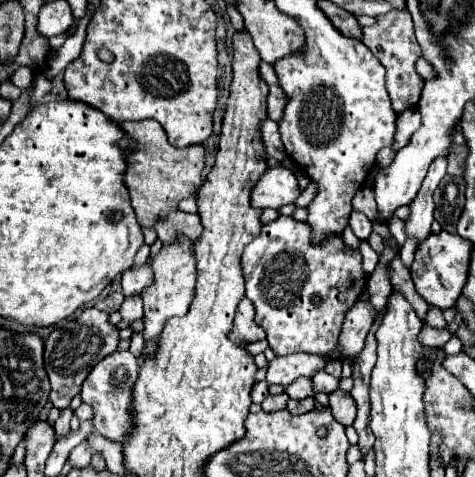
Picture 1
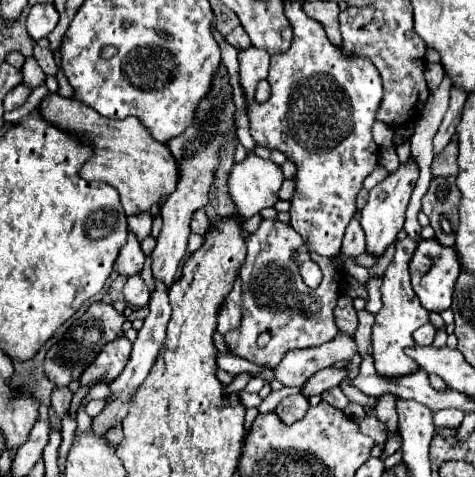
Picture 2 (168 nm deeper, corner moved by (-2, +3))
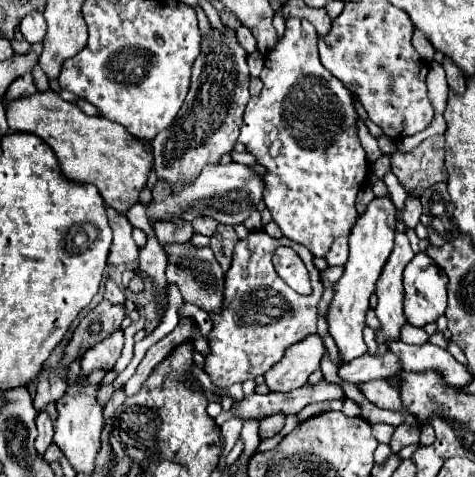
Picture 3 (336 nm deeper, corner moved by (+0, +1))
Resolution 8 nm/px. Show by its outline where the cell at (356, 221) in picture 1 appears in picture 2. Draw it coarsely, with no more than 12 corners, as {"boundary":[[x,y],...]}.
{"boundary":[[357,217],[347,225],[341,253],[359,257],[365,233]]}

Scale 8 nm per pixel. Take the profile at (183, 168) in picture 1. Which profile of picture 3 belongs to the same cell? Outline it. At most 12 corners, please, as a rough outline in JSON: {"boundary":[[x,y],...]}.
{"boundary":[[51,89],[5,111],[41,137],[65,177],[93,183],[125,215],[153,149]]}

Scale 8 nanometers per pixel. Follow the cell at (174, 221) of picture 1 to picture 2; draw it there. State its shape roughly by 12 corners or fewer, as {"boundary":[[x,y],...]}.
{"boundary":[[205,209],[195,211],[191,231],[205,235],[209,219]]}

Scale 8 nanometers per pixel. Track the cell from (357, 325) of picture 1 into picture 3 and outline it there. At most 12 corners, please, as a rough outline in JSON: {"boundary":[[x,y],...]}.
{"boundary":[[321,335],[289,347],[265,373],[271,391],[307,383],[327,353]]}

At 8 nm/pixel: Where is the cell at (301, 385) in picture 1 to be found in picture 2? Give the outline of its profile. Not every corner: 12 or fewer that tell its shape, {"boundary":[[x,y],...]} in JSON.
{"boundary":[[323,369],[307,379],[303,395],[319,395],[347,377],[347,369]]}

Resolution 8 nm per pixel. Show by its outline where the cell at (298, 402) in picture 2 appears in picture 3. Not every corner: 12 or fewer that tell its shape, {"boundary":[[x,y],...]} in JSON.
{"boundary":[[283,413],[261,421],[261,439],[277,435],[285,425]]}

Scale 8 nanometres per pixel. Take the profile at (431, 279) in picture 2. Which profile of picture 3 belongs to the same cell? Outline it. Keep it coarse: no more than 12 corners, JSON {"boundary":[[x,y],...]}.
{"boundary":[[417,253],[405,267],[405,315],[423,327],[445,313],[447,275]]}

